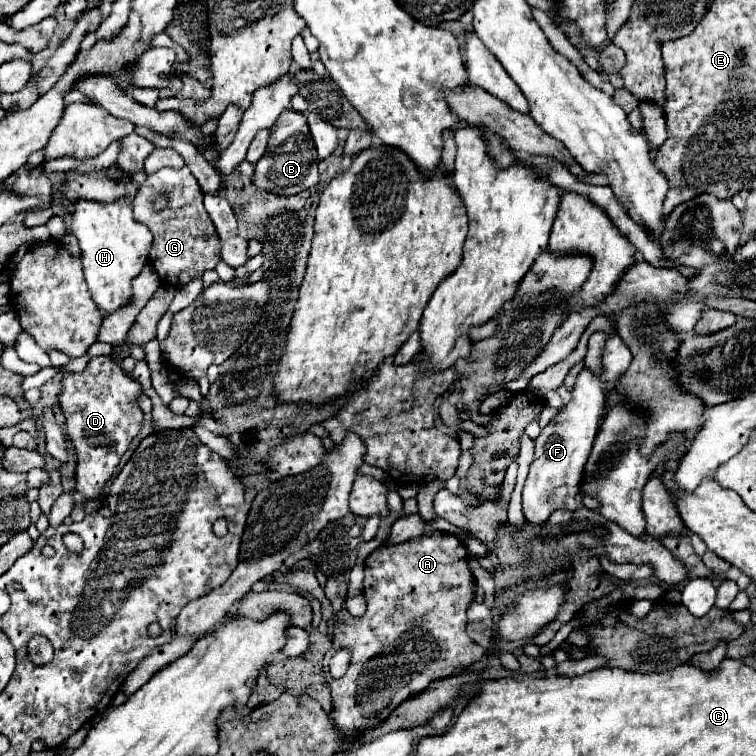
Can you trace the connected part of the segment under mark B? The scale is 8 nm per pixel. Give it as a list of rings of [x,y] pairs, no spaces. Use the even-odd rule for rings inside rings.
[[[286,110],[284,114],[280,114],[276,124],[272,126],[268,150],[256,164],[252,182],[262,190],[280,196],[292,196],[318,184],[318,154],[312,142],[312,134],[308,130],[308,120],[302,112]]]

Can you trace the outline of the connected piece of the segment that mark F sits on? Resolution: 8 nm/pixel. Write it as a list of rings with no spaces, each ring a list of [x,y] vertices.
[[[610,334],[608,340],[606,340],[606,348],[604,348],[604,374],[594,376],[590,370],[584,368],[580,372],[578,380],[576,380],[576,386],[574,386],[574,392],[572,392],[572,402],[566,404],[556,416],[558,424],[548,424],[542,430],[542,434],[534,440],[534,444],[536,444],[534,460],[530,464],[526,486],[524,486],[524,492],[522,492],[522,514],[530,524],[540,526],[540,524],[548,522],[550,514],[558,508],[562,508],[562,510],[576,510],[578,508],[576,496],[580,494],[580,478],[584,476],[584,462],[588,460],[588,454],[592,450],[592,442],[594,442],[596,432],[598,432],[598,420],[600,420],[600,414],[604,410],[604,398],[606,398],[608,390],[614,390],[616,380],[626,372],[630,362],[632,362],[632,354],[630,354],[628,346],[618,338],[618,334]]]

